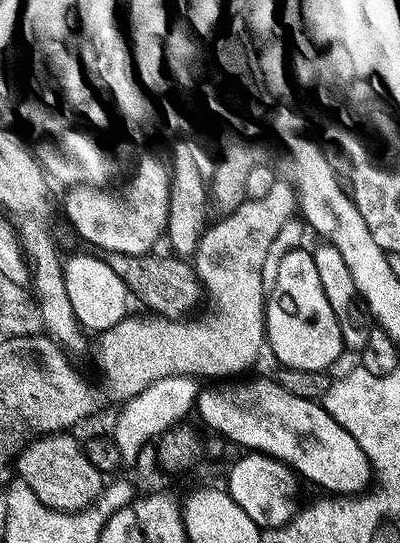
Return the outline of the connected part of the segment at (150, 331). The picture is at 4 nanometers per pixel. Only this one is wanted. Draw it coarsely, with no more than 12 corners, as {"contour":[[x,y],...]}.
{"contour":[[276,181],[205,228],[213,317],[127,315],[96,361],[120,403],[236,379],[266,349],[262,267],[298,213]]}

